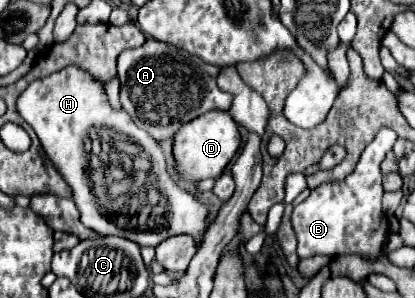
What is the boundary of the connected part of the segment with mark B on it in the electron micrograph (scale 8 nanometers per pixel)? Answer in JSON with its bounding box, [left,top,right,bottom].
[290,128,398,258]

